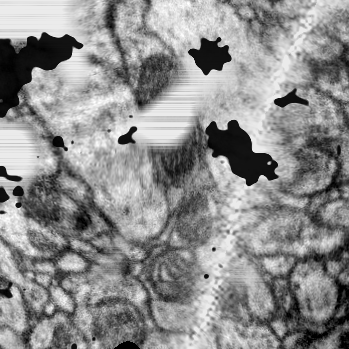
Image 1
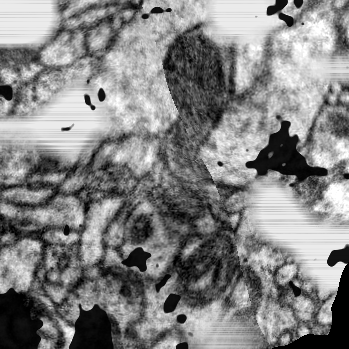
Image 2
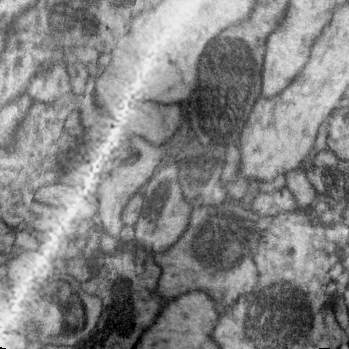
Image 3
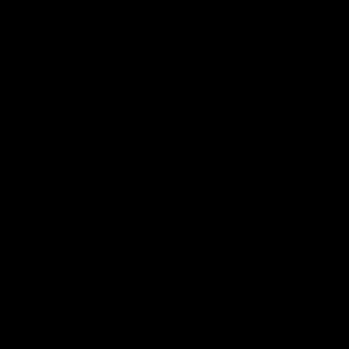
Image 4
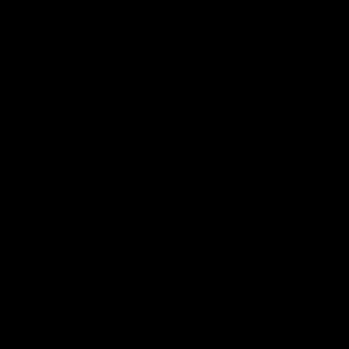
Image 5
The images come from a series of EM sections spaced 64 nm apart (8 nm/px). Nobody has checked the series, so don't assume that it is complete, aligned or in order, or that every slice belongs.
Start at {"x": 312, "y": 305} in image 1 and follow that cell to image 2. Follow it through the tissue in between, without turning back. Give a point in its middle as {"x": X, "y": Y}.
{"x": 14, "y": 266}

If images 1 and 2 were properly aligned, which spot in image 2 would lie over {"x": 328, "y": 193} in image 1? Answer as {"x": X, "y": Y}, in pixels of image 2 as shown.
{"x": 32, "y": 176}

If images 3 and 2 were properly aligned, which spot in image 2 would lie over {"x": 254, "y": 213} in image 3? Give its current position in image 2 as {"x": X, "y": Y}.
{"x": 234, "y": 204}

